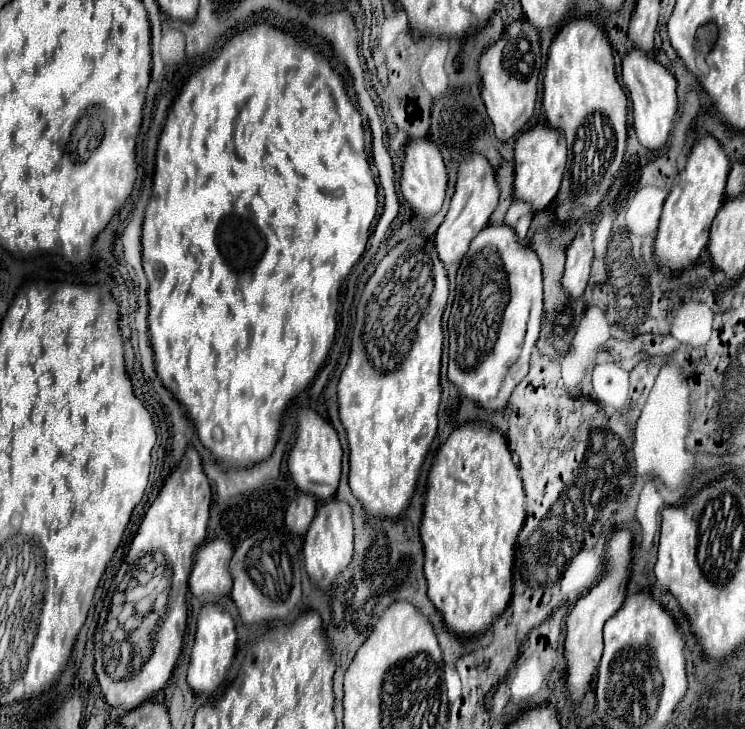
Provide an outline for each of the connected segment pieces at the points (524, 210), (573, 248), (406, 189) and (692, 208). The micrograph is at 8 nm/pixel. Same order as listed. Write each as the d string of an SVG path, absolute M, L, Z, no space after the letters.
M515 199L513 205L511 205L509 211L507 211L505 223L507 223L509 227L513 227L515 233L517 233L517 239L523 241L525 235L527 235L527 231L529 231L531 219L533 219L533 211L531 211L529 203L525 203L525 201L517 201L517 199Z
M583 225L567 249L567 263L563 275L563 289L575 299L585 293L591 261L593 261L593 231L591 225Z
M429 139L409 141L409 145L405 149L399 187L401 187L405 201L423 219L431 219L443 207L445 191L447 191L447 169L445 169L445 163L441 159L441 153L437 151L437 147L433 147L433 143L429 143Z
M715 137L699 139L687 159L685 169L679 173L679 183L673 185L659 223L655 239L655 255L659 267L669 271L683 271L699 259L701 251L707 247L711 221L715 219L719 207L725 199L725 181L729 175L729 159Z

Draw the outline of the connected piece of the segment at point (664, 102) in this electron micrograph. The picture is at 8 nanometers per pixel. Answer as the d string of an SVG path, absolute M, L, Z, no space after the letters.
M633 49L623 57L623 83L629 89L629 97L633 103L633 119L635 119L635 133L639 143L651 151L661 149L669 133L673 129L675 113L679 107L677 99L677 81L675 77L655 59L645 57L641 51Z

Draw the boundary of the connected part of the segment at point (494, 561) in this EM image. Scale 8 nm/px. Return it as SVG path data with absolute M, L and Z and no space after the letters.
M465 423L457 427L441 445L437 461L429 473L421 541L425 549L425 577L429 599L443 615L445 625L455 635L481 635L507 609L513 591L513 553L517 535L525 523L525 493L519 469L513 463L507 439L485 423Z

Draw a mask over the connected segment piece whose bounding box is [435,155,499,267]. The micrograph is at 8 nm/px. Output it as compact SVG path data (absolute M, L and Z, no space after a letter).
M471 155L469 159L465 159L465 163L461 163L457 173L457 187L451 199L449 213L435 235L435 247L445 267L455 265L465 257L471 239L489 223L489 217L497 207L497 199L499 199L499 187L495 181L495 171L489 165L489 161L483 155Z

